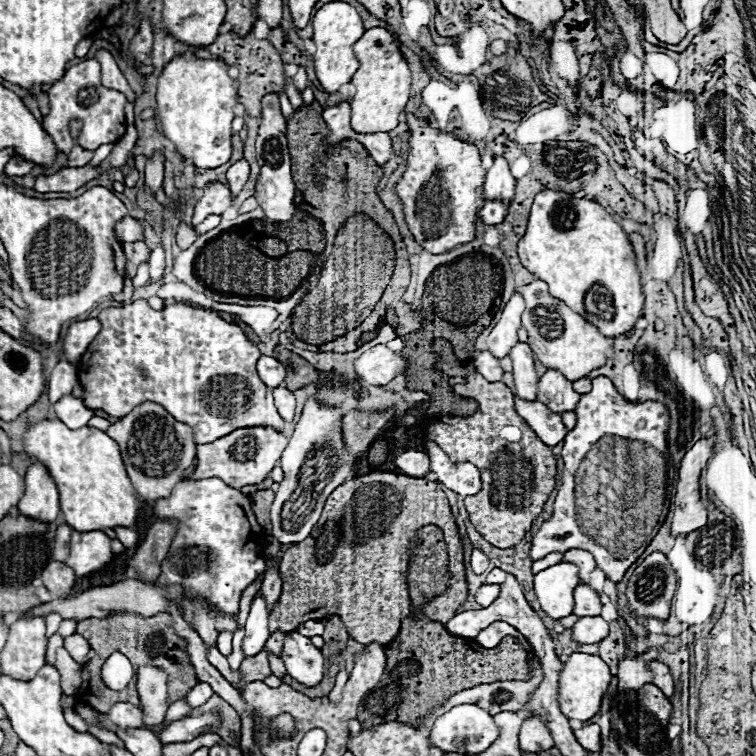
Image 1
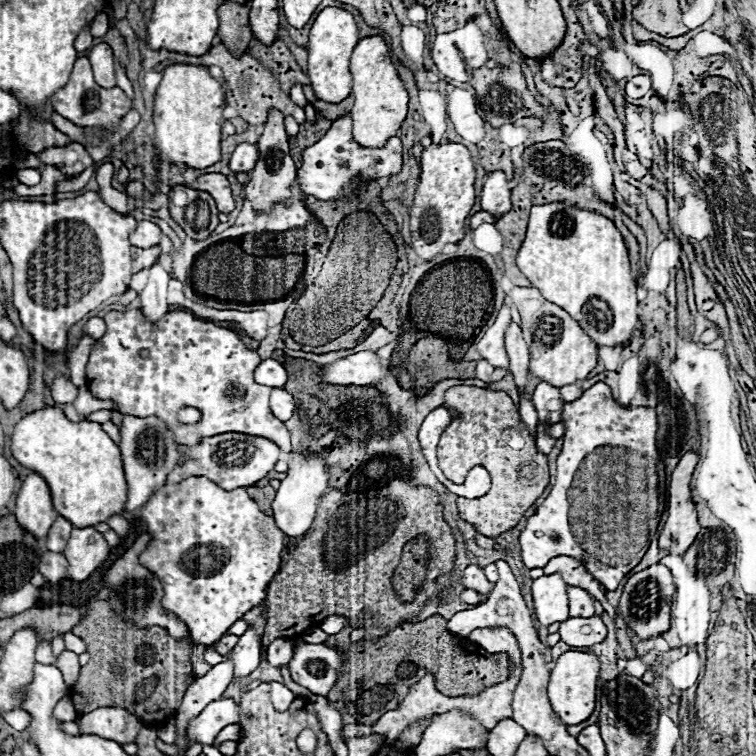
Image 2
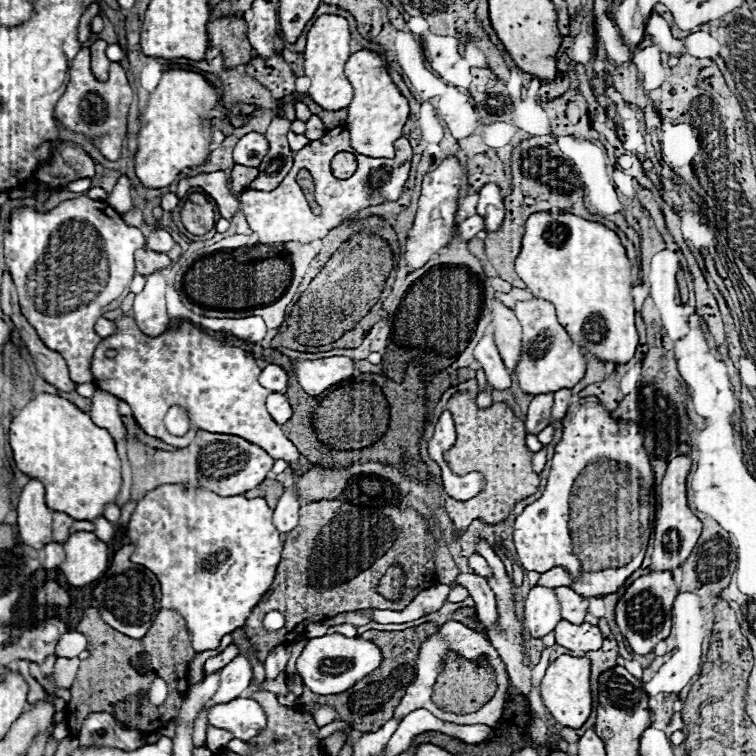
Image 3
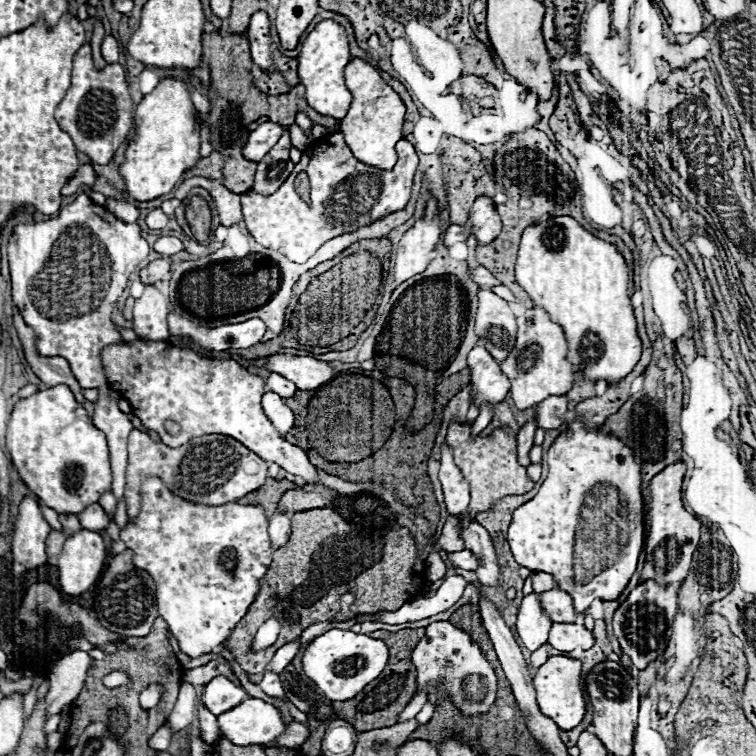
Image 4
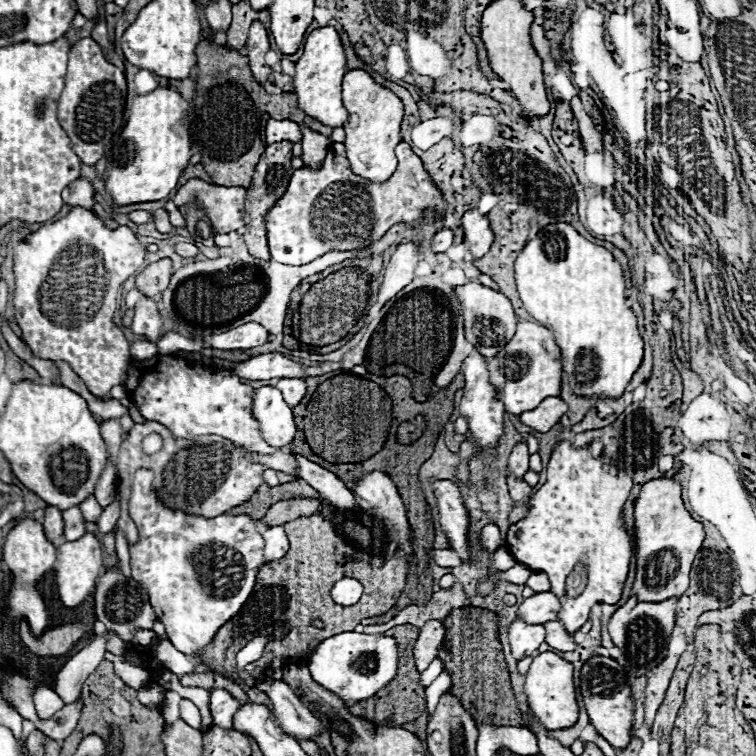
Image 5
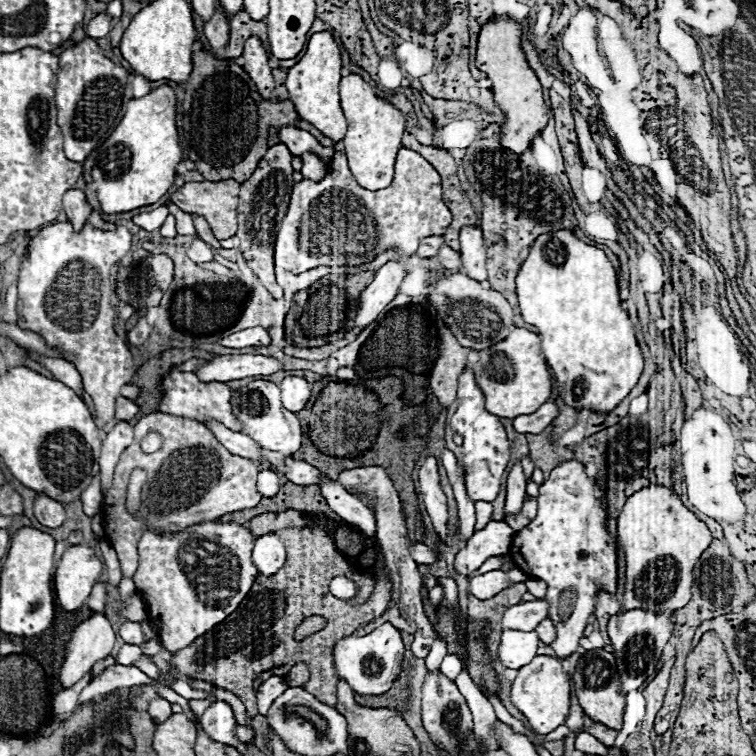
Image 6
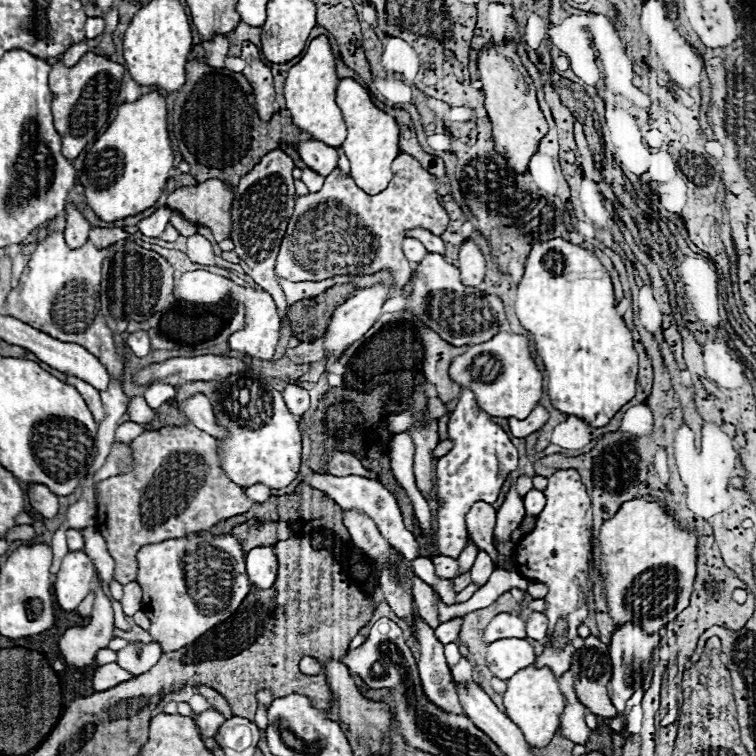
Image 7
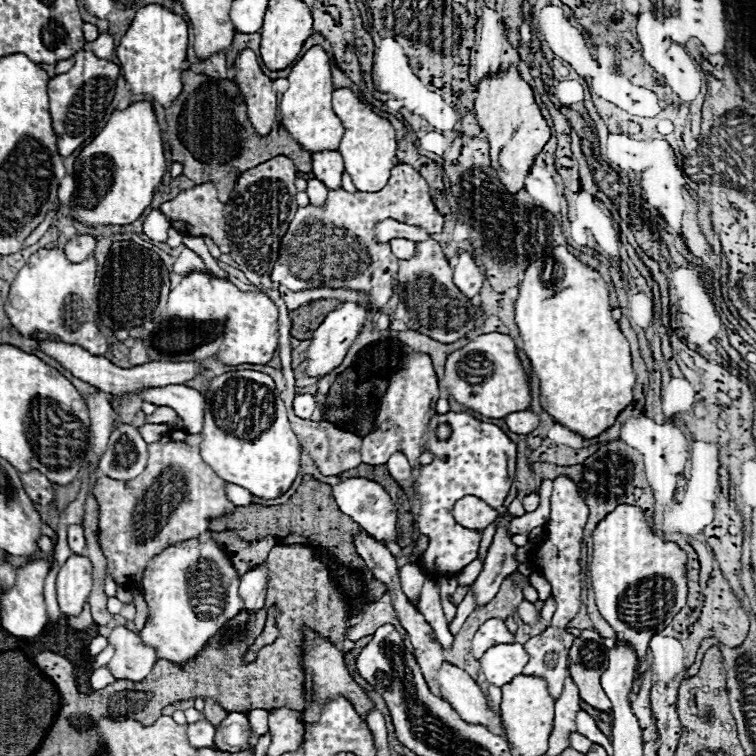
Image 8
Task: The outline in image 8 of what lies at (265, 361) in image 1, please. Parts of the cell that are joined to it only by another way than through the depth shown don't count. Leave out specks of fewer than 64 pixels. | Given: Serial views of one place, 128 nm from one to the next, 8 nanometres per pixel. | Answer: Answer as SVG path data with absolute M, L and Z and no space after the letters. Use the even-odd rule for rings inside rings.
M296 394L294 398L294 414L298 418L308 420L314 412L314 396L312 394Z

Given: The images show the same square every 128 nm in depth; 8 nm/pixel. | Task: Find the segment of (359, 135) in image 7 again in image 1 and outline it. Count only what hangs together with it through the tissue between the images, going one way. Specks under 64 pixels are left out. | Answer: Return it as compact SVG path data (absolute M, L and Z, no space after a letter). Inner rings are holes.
M370 28L354 44L354 54L360 60L352 84L356 86L356 96L352 106L352 128L356 132L390 132L398 126L398 116L410 98L412 72L400 52L394 36L384 28Z

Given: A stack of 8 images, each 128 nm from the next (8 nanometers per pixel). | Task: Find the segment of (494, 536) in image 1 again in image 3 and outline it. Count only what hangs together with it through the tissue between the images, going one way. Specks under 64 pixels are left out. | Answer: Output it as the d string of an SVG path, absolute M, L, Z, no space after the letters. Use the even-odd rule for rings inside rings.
M456 392L446 406L456 424L456 442L444 452L444 460L454 474L482 472L486 478L484 490L472 500L448 500L446 512L454 522L458 532L466 530L472 520L482 520L486 524L504 522L514 504L532 496L540 486L540 474L532 470L532 452L526 446L524 422L514 416L512 408L506 402L496 402L488 408L478 408L470 392Z

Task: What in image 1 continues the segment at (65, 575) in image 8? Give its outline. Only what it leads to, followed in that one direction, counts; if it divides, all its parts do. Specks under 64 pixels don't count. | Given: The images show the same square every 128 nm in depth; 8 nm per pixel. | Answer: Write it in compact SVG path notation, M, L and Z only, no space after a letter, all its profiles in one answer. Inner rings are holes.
M72 530L72 540L70 540L70 556L66 564L76 572L76 576L86 576L94 570L100 570L112 560L112 550L110 550L110 538L100 532L78 532Z

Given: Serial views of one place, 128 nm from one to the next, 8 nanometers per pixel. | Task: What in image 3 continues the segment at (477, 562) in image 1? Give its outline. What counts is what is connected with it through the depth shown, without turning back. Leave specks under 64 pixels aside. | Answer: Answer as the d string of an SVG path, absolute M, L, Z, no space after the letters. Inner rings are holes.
M458 574L456 578L458 586L464 586L472 600L476 602L476 614L484 624L494 624L494 620L498 618L496 612L496 600L494 600L494 592L488 586L488 580L478 576L478 574Z

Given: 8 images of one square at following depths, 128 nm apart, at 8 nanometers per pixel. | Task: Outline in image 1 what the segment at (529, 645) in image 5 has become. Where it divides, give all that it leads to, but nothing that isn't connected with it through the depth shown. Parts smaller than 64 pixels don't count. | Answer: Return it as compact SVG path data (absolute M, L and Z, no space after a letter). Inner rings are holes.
M558 562L538 572L534 578L534 590L540 600L540 606L554 620L572 614L572 594L578 584L578 566L572 562Z

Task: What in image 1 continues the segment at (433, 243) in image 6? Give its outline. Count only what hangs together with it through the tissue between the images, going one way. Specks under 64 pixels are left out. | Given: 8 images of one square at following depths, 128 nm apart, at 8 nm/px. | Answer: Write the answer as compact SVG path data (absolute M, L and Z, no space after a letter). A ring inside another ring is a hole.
M490 200L480 210L480 222L490 224L490 226L502 224L502 220L506 218L506 212L508 212L508 204L506 202L502 202L502 200Z

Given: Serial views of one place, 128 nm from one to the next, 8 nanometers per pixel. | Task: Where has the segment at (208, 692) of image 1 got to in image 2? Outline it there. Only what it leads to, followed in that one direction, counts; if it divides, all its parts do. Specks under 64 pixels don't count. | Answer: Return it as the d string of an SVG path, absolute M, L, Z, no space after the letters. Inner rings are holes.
M224 660L216 666L212 666L212 670L204 676L204 682L198 682L198 678L196 678L194 684L190 684L190 688L186 690L184 700L176 712L176 728L178 728L176 744L178 746L182 746L182 748L190 746L190 742L184 736L190 716L198 716L198 712L202 712L202 708L206 708L210 702L220 700L224 688L232 680L232 676L234 676L234 662Z

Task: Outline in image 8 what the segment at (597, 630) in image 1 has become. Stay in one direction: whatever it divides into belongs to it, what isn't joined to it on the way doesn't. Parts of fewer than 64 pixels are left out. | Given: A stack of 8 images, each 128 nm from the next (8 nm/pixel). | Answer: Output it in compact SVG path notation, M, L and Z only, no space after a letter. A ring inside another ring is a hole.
M526 600L520 602L520 606L518 606L518 614L520 614L522 622L528 624L528 626L532 626L532 624L536 624L536 622L542 620L542 618L540 618L540 612L536 610L536 606L534 606L532 602L526 602Z

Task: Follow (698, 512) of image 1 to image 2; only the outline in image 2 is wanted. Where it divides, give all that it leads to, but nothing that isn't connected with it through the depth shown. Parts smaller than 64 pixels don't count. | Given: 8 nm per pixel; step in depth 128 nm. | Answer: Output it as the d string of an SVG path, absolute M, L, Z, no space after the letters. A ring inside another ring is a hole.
M686 452L680 458L676 470L672 472L670 496L668 496L668 520L658 538L660 548L668 550L670 554L684 554L694 542L696 534L700 532L700 524L690 492L692 472L698 460L700 456L696 452Z

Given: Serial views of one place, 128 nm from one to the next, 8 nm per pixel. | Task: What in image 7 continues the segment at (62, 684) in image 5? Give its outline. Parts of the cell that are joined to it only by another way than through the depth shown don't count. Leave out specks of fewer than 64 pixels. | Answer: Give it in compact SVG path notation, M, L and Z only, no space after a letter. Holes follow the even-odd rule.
M98 576L94 578L94 610L90 614L88 626L72 628L74 634L64 634L60 638L60 652L62 658L70 668L84 670L90 666L96 658L96 652L100 648L106 648L108 642L114 638L114 612L110 600L104 596Z

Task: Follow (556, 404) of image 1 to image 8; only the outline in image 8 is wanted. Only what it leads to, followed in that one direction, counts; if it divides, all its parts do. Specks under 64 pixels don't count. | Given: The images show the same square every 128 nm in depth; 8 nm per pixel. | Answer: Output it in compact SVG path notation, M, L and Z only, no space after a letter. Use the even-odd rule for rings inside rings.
M506 514L496 520L496 534L494 534L492 546L488 548L484 568L472 586L478 606L490 602L496 596L504 578L510 576L512 572L516 572L520 566L520 562L514 558L518 546L512 544L512 534L508 532L512 518L514 516Z

